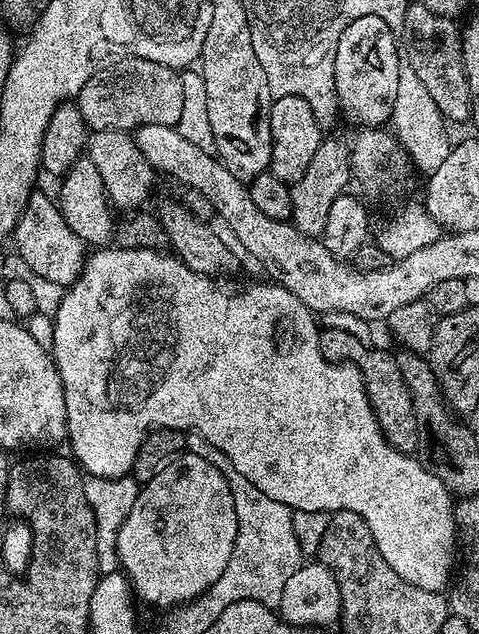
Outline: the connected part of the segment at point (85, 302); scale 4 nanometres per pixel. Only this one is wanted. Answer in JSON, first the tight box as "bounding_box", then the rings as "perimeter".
{"bounding_box":[51,245,459,592],"perimeter":[[[116,245],[102,246],[94,250],[86,258],[81,275],[73,282],[72,287],[62,294],[65,296],[57,307],[57,313],[52,316],[54,345],[51,354],[58,369],[66,402],[67,443],[73,446],[72,458],[79,464],[82,472],[95,478],[126,478],[133,470],[133,462],[143,441],[154,429],[201,435],[211,445],[215,445],[215,449],[219,449],[219,453],[223,453],[227,461],[231,461],[231,465],[235,465],[235,469],[239,469],[239,473],[243,473],[243,477],[247,477],[247,481],[251,481],[251,485],[259,489],[259,493],[267,493],[271,501],[279,501],[293,511],[359,513],[359,517],[367,521],[367,529],[371,529],[371,537],[375,537],[379,553],[383,553],[387,565],[391,565],[391,569],[395,569],[395,573],[399,573],[403,581],[411,581],[411,585],[419,585],[419,589],[444,592],[450,586],[451,576],[455,571],[455,556],[459,551],[457,526],[453,520],[455,503],[451,498],[451,492],[443,485],[443,481],[439,481],[439,477],[430,473],[420,458],[404,451],[397,451],[385,440],[379,429],[379,421],[371,409],[371,401],[365,392],[361,370],[348,361],[327,361],[327,357],[319,353],[321,331],[314,312],[310,311],[307,305],[303,305],[303,301],[299,301],[295,293],[272,281],[253,281],[255,283],[242,291],[228,291],[227,288],[220,287],[216,278],[192,272],[175,254],[164,255],[165,253],[156,247]]]}

